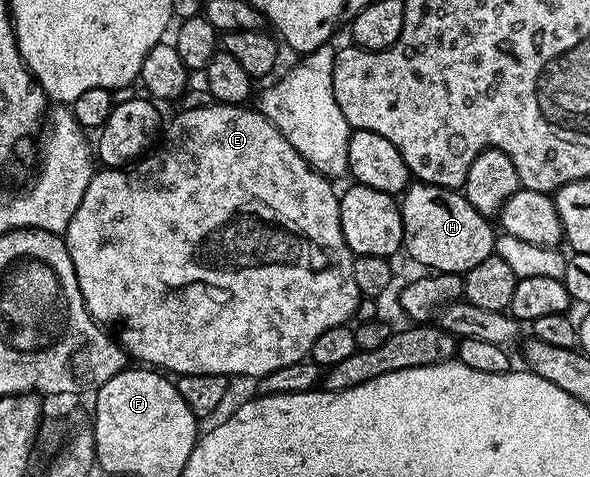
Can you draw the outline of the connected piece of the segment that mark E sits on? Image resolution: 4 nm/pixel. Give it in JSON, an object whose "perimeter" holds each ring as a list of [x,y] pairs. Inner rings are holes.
{"perimeter":[[[212,103],[176,112],[176,117],[168,125],[166,122],[165,132],[150,155],[134,162],[130,168],[100,168],[91,178],[89,187],[85,187],[85,199],[81,199],[77,215],[69,219],[65,240],[87,310],[100,325],[110,330],[115,340],[134,360],[135,357],[139,360],[136,362],[144,366],[154,367],[159,371],[171,371],[167,369],[175,365],[175,341],[179,341],[183,373],[258,379],[281,367],[289,367],[304,360],[323,332],[329,331],[329,327],[348,324],[354,318],[355,308],[361,298],[357,279],[353,279],[355,257],[345,243],[345,235],[341,231],[340,194],[337,189],[335,193],[331,186],[334,184],[316,171],[295,150],[293,143],[289,143],[289,139],[285,139],[285,135],[281,135],[281,131],[277,131],[277,127],[269,123],[269,119],[265,119],[262,111],[258,108],[247,108],[251,107]]]}

